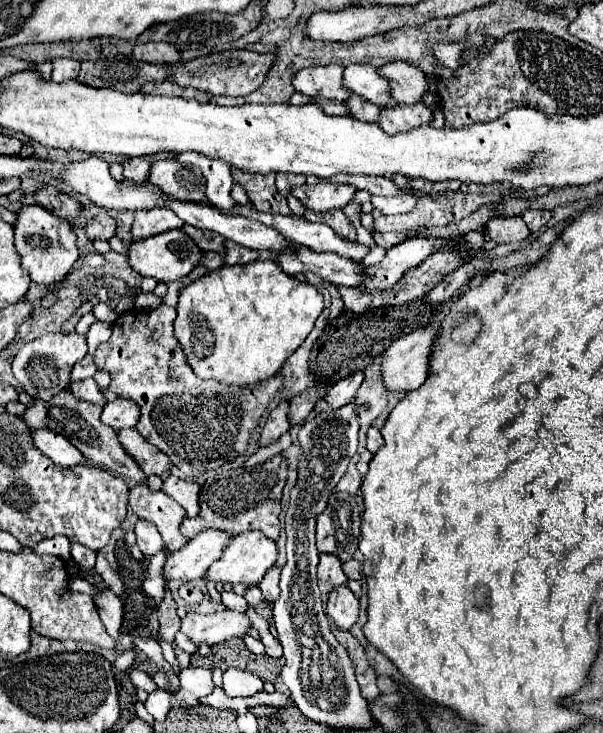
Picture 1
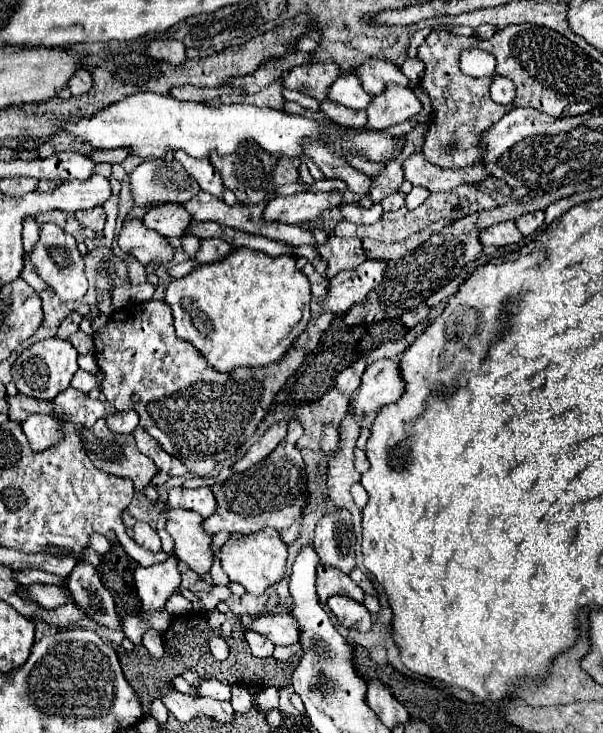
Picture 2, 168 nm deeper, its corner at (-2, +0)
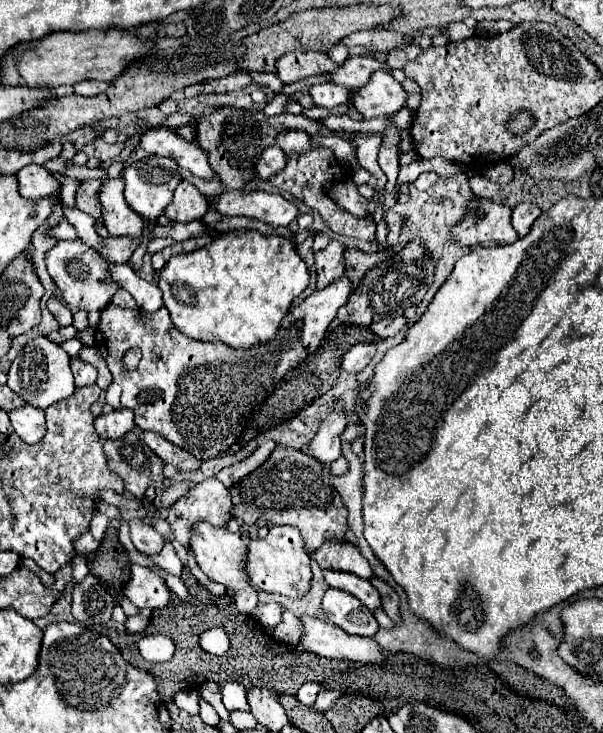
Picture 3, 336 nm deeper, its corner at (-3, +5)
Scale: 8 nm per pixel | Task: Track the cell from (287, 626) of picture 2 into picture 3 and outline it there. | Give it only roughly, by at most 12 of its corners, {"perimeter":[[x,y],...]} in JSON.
{"perimeter":[[300,617],[300,643],[322,657],[382,663],[369,637]]}

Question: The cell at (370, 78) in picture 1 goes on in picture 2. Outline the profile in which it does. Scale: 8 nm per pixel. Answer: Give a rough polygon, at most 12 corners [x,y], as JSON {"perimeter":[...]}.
{"perimeter":[[341,74],[329,86],[331,102],[365,108],[371,96],[357,74]]}

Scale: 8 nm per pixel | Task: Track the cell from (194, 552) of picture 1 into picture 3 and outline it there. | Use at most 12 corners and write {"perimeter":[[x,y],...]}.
{"perimeter":[[132,565],[124,595],[140,609],[170,599],[166,581],[150,567]]}

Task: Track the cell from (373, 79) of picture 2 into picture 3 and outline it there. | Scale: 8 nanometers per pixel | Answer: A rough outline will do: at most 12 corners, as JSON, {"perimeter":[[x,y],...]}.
{"perimeter":[[348,57],[330,81],[348,89],[368,85],[378,69],[390,67],[374,57]]}

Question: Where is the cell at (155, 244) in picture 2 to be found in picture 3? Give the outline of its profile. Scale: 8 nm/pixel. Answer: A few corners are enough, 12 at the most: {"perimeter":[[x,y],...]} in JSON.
{"perimeter":[[106,179],[100,191],[112,237],[142,237],[144,221],[124,201],[124,179]]}

